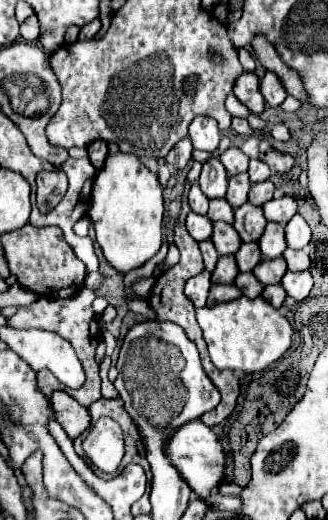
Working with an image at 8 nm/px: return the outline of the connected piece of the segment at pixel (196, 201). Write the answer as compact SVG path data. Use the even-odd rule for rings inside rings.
M194 183L194 185L190 187L188 203L190 203L190 209L192 209L192 211L196 211L196 213L200 213L200 215L206 215L206 211L208 211L208 199L206 199L204 193L200 191L198 183Z

